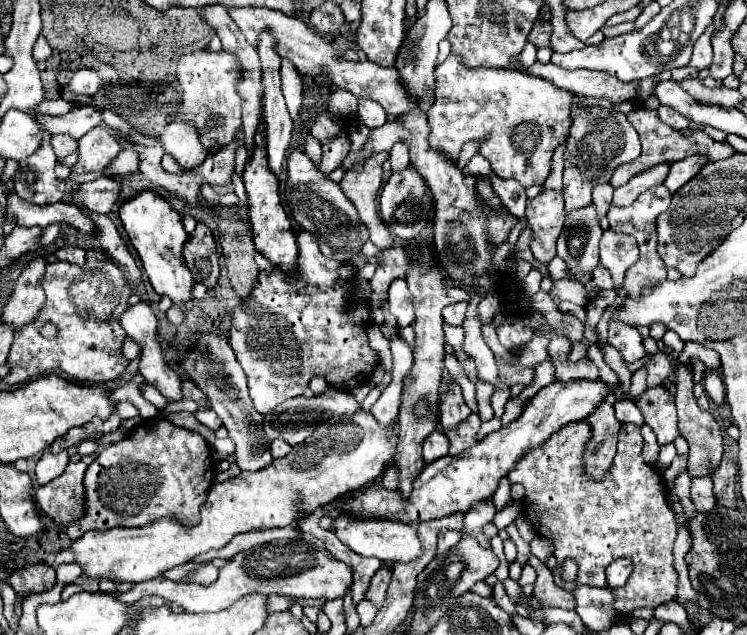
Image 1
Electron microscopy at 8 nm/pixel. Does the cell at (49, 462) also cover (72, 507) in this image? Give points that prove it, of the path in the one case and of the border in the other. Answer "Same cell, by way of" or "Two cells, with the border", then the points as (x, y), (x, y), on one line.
Two cells, with the border (41, 486), (47, 485), (50, 481), (52, 481), (52, 479), (56, 479), (56, 477), (62, 475), (62, 473), (64, 473), (69, 463)

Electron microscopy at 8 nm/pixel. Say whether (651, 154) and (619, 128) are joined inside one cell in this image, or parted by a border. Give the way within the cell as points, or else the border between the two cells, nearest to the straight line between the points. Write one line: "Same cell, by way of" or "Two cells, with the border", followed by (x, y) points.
Two cells, with the border (610, 182), (611, 174), (618, 165), (633, 161), (641, 153), (641, 139), (626, 115)

